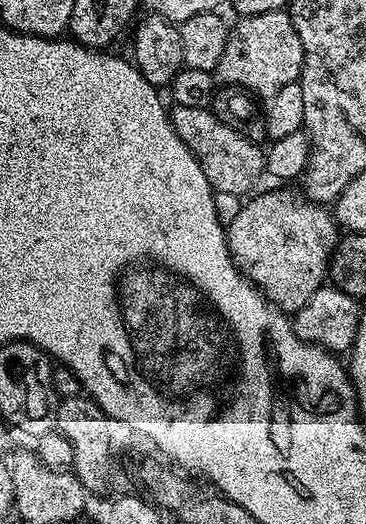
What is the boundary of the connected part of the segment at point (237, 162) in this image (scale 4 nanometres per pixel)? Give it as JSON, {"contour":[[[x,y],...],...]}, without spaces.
{"contour":[[[173,105],[171,120],[179,139],[187,143],[191,155],[195,155],[199,167],[203,167],[203,175],[207,175],[214,190],[230,192],[241,197],[248,194],[250,192],[248,189],[265,173],[265,155],[262,146],[259,147],[251,138],[244,137],[239,130],[232,129],[237,127],[228,120],[220,121],[211,110],[209,107],[200,109]]]}

